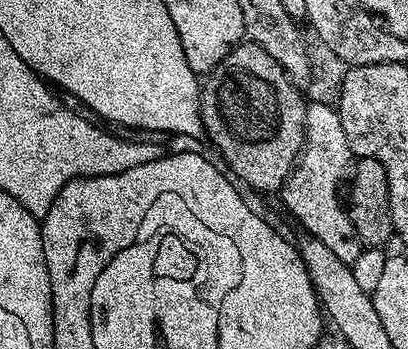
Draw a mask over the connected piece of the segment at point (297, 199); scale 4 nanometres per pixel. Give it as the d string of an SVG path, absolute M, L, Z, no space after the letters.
M318 102L313 103L312 109L306 114L306 128L302 130L303 149L280 197L288 210L300 215L300 226L307 229L313 239L323 242L336 258L352 265L364 248L359 237L354 234L349 211L343 201L342 204L340 202L338 184L344 174L349 173L354 155L337 109L332 104Z

